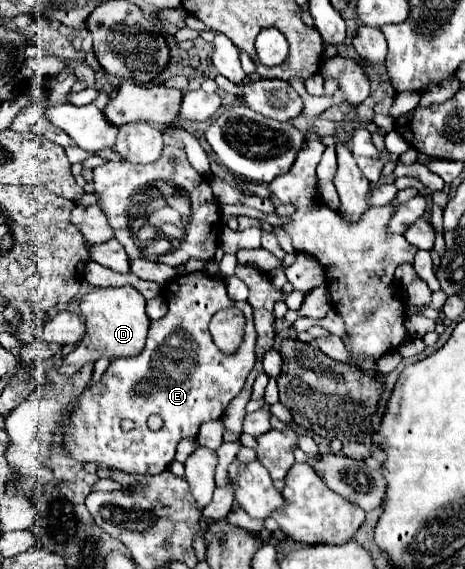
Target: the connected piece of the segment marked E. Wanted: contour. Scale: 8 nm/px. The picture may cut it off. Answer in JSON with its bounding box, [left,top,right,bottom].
[66,271,256,475]

